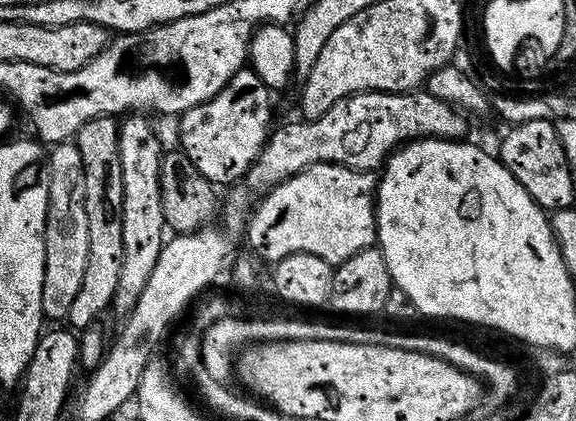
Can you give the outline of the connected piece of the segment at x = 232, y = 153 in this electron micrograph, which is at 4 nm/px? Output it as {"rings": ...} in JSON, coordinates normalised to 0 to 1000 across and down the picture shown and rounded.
{"rings":[[[431,159],[415,166],[399,192],[387,207],[387,216],[380,216],[366,235],[359,235],[352,245],[345,245],[339,254],[332,254],[325,266],[313,271],[306,280],[307,287],[307,335],[311,342],[313,361],[325,368],[325,378],[332,378],[332,387],[339,387],[339,397],[345,397],[345,416],[352,416],[373,444],[403,444],[424,423],[427,406],[439,394],[443,378],[451,368],[453,354],[460,344],[460,333],[467,325],[474,287],[474,240],[470,233],[470,214],[457,197],[457,188],[450,188],[450,178],[443,178],[443,169]]]}

